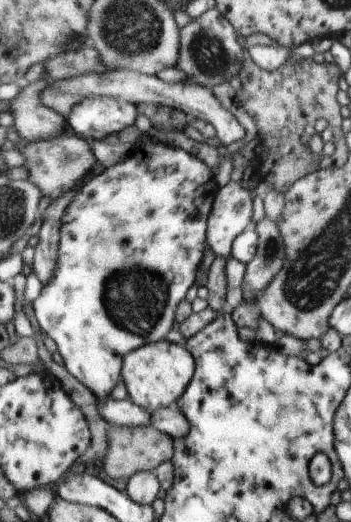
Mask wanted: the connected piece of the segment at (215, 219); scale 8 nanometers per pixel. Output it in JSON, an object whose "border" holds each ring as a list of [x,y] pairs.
{"border":[[[230,180],[228,184],[221,186],[219,199],[215,201],[215,212],[212,212],[208,226],[208,236],[211,237],[209,246],[216,256],[230,260],[236,240],[253,224],[252,193],[236,180]]]}

